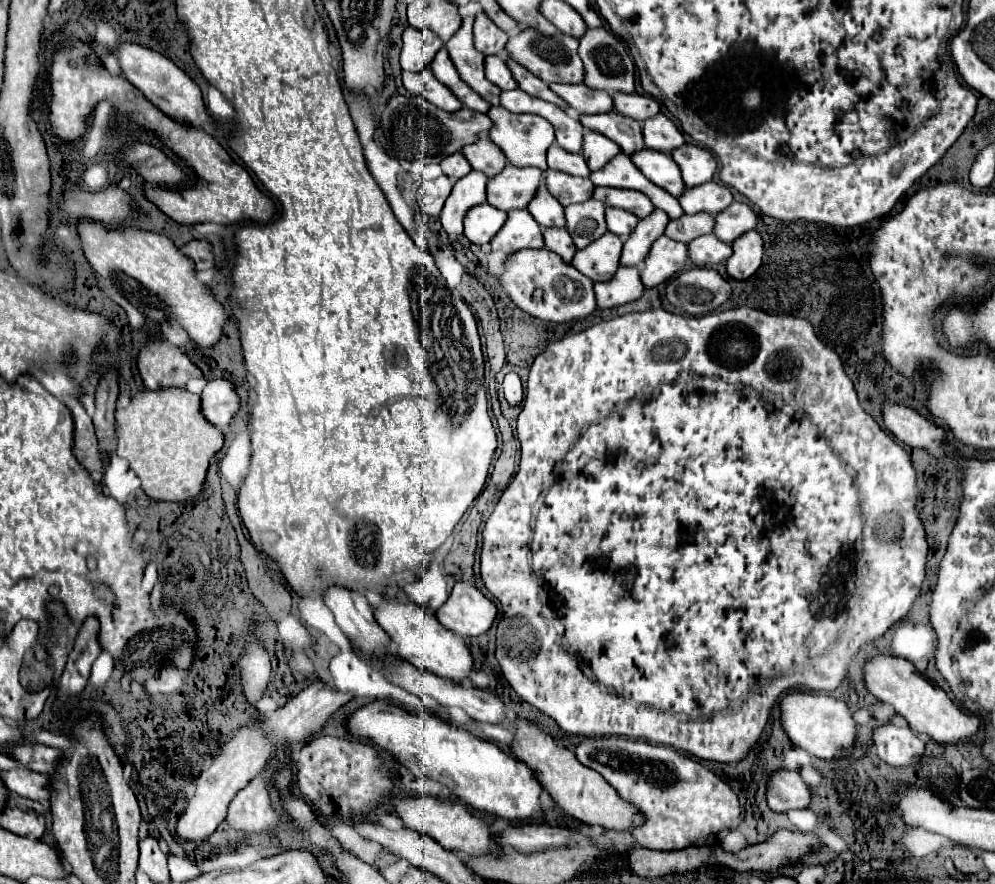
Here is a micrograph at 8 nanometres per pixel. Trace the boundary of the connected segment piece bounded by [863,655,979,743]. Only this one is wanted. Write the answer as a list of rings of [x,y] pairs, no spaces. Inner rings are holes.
[[[875,655],[863,665],[863,681],[867,691],[873,693],[879,701],[893,705],[895,713],[899,713],[909,723],[909,727],[933,737],[937,743],[957,743],[961,739],[971,739],[979,729],[977,717],[965,715],[939,685],[923,677],[907,659]]]

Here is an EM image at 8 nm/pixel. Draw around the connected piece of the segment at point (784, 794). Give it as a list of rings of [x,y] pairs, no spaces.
[[[777,769],[769,775],[767,781],[767,805],[777,811],[785,813],[789,809],[805,809],[809,807],[811,791],[805,781],[801,781],[797,771]]]

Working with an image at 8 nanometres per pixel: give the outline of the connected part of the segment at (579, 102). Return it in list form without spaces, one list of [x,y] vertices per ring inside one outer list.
[[[551,83],[551,91],[555,91],[561,99],[565,99],[573,109],[577,109],[581,115],[587,113],[607,113],[613,109],[613,99],[605,91],[589,89],[587,85],[561,85]]]

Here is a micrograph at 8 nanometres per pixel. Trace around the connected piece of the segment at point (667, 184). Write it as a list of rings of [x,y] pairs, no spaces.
[[[643,147],[641,151],[635,151],[629,155],[633,165],[655,185],[667,189],[673,193],[673,197],[679,197],[679,193],[685,189],[679,167],[675,161],[661,151],[653,151]]]

